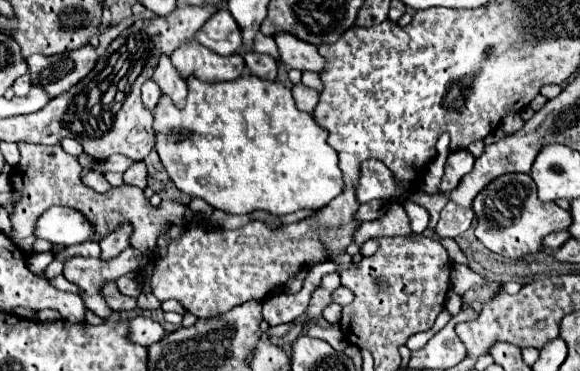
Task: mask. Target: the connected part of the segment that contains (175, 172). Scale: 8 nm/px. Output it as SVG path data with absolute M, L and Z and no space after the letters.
M244 75L244 79L236 79L236 83L196 83L196 79L192 79L192 83L188 83L188 103L186 109L180 111L172 99L168 99L166 95L160 99L156 111L154 111L154 123L156 123L156 151L170 175L170 179L174 181L174 185L182 191L188 193L190 197L200 197L206 203L210 203L214 209L232 213L232 215L244 215L244 213L252 213L252 211L268 211L272 215L288 215L294 213L298 209L320 209L326 207L334 197L338 197L344 191L344 181L342 181L342 171L338 167L338 155L336 151L326 143L326 131L314 123L314 117L310 113L298 111L292 99L292 93L282 85L282 83L268 83L264 79L256 79L254 75Z

